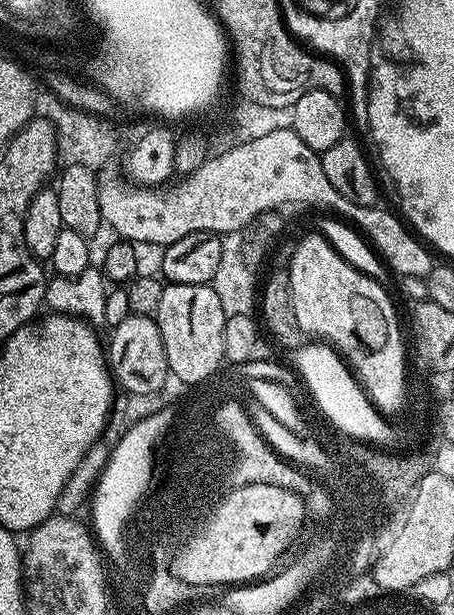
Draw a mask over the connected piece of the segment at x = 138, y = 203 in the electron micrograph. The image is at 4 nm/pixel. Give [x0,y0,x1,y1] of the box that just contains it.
[98,129,433,279]

